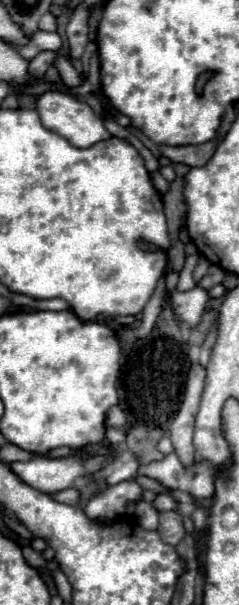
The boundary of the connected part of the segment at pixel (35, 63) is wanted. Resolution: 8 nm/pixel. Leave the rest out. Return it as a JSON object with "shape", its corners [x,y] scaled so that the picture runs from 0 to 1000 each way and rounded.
{"shape":[[[167,86],[142,99],[126,99],[117,122],[167,132],[184,126],[184,119],[201,116],[201,109],[226,102],[226,96],[234,96],[234,86]]]}

